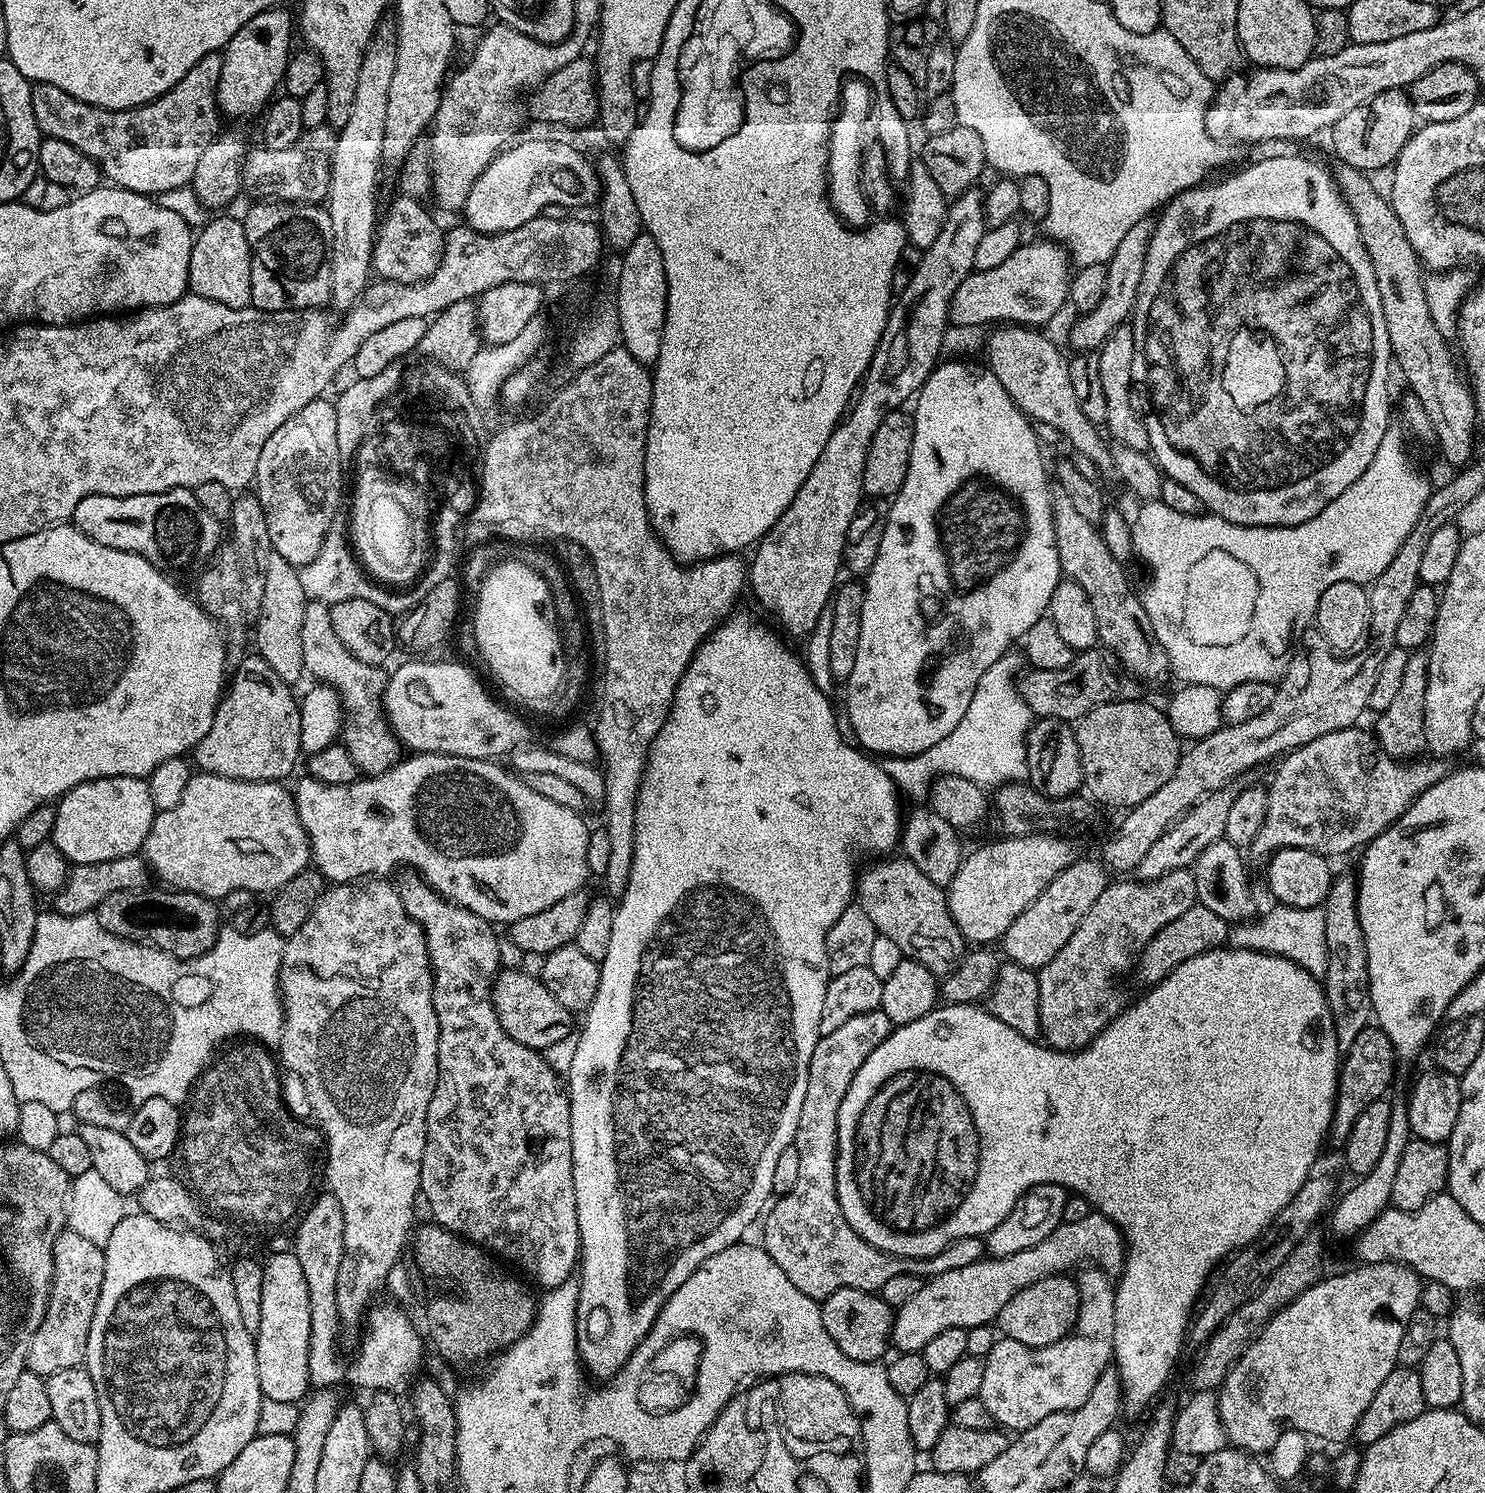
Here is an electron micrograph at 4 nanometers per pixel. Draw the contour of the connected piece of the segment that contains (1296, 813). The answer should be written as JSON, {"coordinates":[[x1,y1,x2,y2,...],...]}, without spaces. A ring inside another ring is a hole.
{"coordinates":[[1360,726,1322,734,1322,738,1295,748,1275,765,1272,785,1266,788,1268,801,1262,830,1254,838,1251,855,1264,862,1283,848,1305,848,1325,858,1363,849,1434,782,1448,775,1450,768,1443,759,1424,759,1401,762,1386,755,1378,750,1375,735,1363,732]]}

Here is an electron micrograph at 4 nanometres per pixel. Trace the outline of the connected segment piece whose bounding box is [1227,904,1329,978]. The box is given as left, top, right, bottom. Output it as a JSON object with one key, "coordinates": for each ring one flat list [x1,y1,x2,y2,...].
{"coordinates":[[1276,904,1262,918,1235,923,1228,932,1227,945,1238,949,1258,949,1290,957,1312,976,1322,978,1329,966,1326,950,1326,920,1323,907,1290,907]]}

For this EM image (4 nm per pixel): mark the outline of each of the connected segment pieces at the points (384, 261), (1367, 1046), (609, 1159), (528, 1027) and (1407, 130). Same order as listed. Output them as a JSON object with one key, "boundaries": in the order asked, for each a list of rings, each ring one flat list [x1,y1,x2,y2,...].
{"boundaries":[[[400,194,398,196,399,197,397,198,397,200,394,201,393,204,389,206,388,213,386,213,385,216,383,213,382,219,379,221,378,227,376,229,376,241,372,246,372,270,373,273,375,273,375,275,382,280,392,280,396,284,418,284,421,283,423,277,432,276,434,275,434,273,436,273,436,268,440,264,440,255,444,253,445,233,442,231,442,228,440,232,439,226,436,225,434,221,432,221,431,214,428,213,427,210,424,209,422,205,420,205,422,203,419,199,417,199,417,197,407,196,405,194]],[[1369,1024,1364,1027,1362,1032,1354,1038,1354,1043,1348,1049,1345,1049,1340,1074,1336,1085,1336,1100,1335,1109,1332,1111,1332,1122,1329,1128,1329,1139,1336,1140,1338,1144,1348,1140,1350,1131,1353,1129,1353,1124,1358,1120,1358,1117,1370,1103,1383,1099,1389,1088,1392,1078,1394,1076,1394,1068,1398,1066,1396,1059,1396,1051,1393,1048,1393,1042,1386,1036,1385,1032,1381,1028,1377,1028,1374,1024]],[[737,611,712,631,707,640,703,640,676,687,672,708,668,711,668,721,658,730,654,742,648,751,648,766,640,783,640,792,636,795,636,821,634,822,634,860,630,866,630,878,623,894,615,905,614,931,610,933,610,946,606,950,606,958,599,961,600,981,598,994,588,1006,583,1017,584,1029,576,1036,574,1062,570,1062,570,1070,566,1074,566,1091,570,1106,570,1130,572,1131,572,1181,574,1182,574,1198,578,1210,578,1230,580,1231,580,1252,578,1255,578,1302,576,1303,576,1349,580,1351,580,1363,602,1380,612,1378,632,1356,632,1351,644,1340,656,1320,656,1315,662,1310,668,1296,678,1290,694,1274,694,1270,706,1259,717,1256,731,1244,739,1244,745,1239,744,1231,752,1223,761,1219,768,1196,773,1195,774,1166,778,1166,778,1154,786,1150,786,1146,794,1143,798,1130,798,1118,802,1114,802,1102,806,1098,806,1082,810,1058,814,1054,814,1046,820,1041,820,1019,822,1018,822,1001,826,998,826,986,830,979,827,960,827,932,842,917,844,911,853,903,856,896,858,868,855,864,863,856,880,858,902,840,902,812,900,816,901,793,892,781,891,771,884,768,869,753,861,750,855,743,844,741,840,733,840,724,836,721,836,712,832,709,829,693,823,692,814,682,808,672,807,663,799,655,795,656,770,629,764,624,752,624,746,613]],[[501,967,496,973,496,981,492,983,492,1005,494,1014,498,1014,498,1022,502,1022,502,1030,527,1048,536,1051,547,1050,562,1038,571,1035,571,1012,548,990,537,975,532,975,516,968]],[[1402,88,1385,90,1382,94,1377,94,1374,98,1371,98,1370,101,1363,103,1362,106,1357,106,1354,110,1348,111,1330,129,1332,148,1336,151,1337,156,1335,159,1339,161,1339,163,1354,166,1365,174,1380,172,1383,168,1385,168,1385,170,1391,169,1396,163,1402,146,1406,146,1406,142,1412,137,1417,127,1418,117,1412,105,1411,95]]]}

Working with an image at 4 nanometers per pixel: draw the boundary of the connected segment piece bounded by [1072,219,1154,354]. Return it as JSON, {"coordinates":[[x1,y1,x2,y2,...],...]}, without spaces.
{"coordinates":[[1151,219,1136,223,1136,225,1123,236,1122,242,1118,242,1118,250,1114,250,1114,254,1107,260,1106,294,1102,294,1102,302,1098,302,1098,306,1094,306,1094,310,1083,313,1079,318,1076,318,1080,320,1076,320,1072,324,1072,344,1076,347,1075,351,1077,353,1095,353,1106,342,1106,338,1110,338,1110,334,1114,334,1114,330,1121,327,1121,325,1133,315,1136,299,1140,293,1140,287,1142,286,1142,274,1146,270,1146,254,1148,253,1148,243,1152,237,1153,227,1154,224]]}

